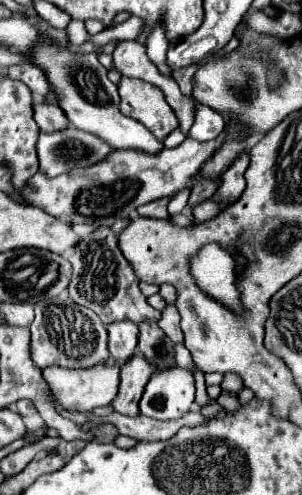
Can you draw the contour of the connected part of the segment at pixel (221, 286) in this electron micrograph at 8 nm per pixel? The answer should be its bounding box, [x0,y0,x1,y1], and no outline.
[191,244,241,310]

